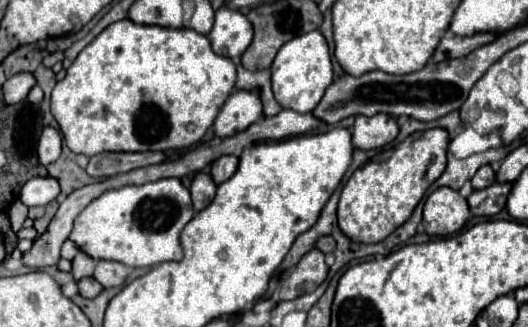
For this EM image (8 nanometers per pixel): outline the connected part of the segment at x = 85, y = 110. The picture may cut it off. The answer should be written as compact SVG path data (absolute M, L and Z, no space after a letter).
M121 19L103 29L71 63L63 81L51 93L51 113L59 123L65 145L87 157L103 151L167 151L195 145L213 125L225 99L235 87L235 63L217 55L209 39L193 29L137 25Z

